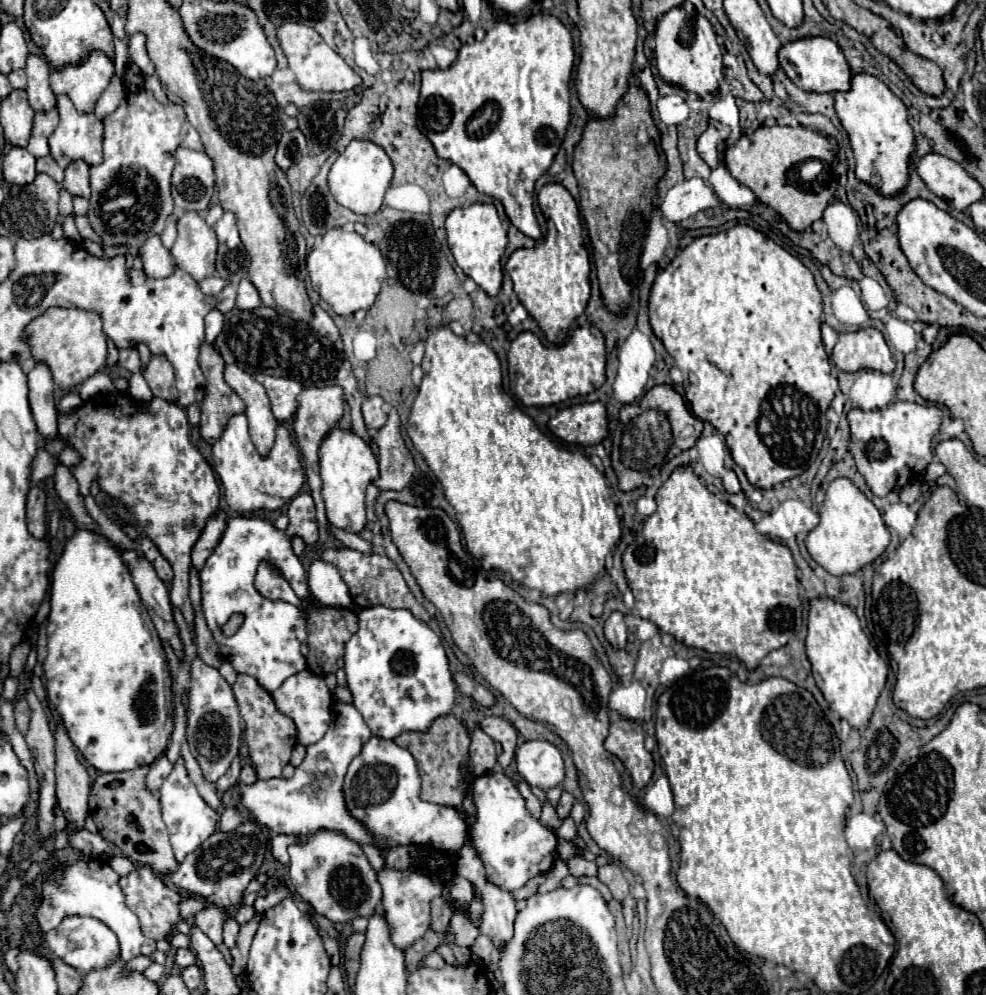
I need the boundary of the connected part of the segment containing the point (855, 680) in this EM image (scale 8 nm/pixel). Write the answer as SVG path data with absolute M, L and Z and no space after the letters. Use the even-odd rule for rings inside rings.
M815 598L809 602L809 632L805 652L811 662L811 674L829 708L845 718L853 728L863 730L871 718L879 692L887 680L887 662L871 646L861 630L857 614L831 598Z

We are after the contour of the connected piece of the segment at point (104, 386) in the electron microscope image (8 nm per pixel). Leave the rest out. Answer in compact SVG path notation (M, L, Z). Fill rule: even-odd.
M99 370L97 374L93 374L91 378L87 378L83 384L79 384L79 388L77 388L77 392L79 392L79 396L83 398L83 400L89 400L89 398L93 398L93 396L97 396L97 394L105 394L105 392L115 392L117 388L113 386L113 382L111 382L111 376L107 374L107 372L103 372L103 370Z

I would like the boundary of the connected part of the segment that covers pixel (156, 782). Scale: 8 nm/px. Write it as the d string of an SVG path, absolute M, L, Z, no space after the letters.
M163 756L157 764L153 764L153 768L149 770L149 774L147 774L147 786L149 786L149 790L153 790L153 792L157 792L159 788L161 788L161 784L163 784L163 780L169 776L169 772L171 772L171 768L173 768L173 764L167 760L167 756Z

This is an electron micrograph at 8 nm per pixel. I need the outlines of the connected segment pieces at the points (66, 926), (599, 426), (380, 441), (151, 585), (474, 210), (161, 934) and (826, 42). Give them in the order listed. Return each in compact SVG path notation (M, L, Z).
M83 916L65 918L57 930L45 934L45 942L65 964L77 968L83 974L87 974L91 970L107 968L109 964L113 964L119 958L117 936L103 922L99 922L95 918L83 918Z
M587 402L563 408L553 416L547 428L561 440L593 446L607 436L605 406L601 402Z
M395 408L389 412L387 424L375 434L379 456L379 478L375 480L379 490L403 490L413 476L415 464L401 438L401 420Z
M123 550L123 560L131 570L133 582L141 594L141 600L157 628L157 634L163 642L167 642L175 656L181 660L181 656L185 656L183 652L183 642L179 638L179 630L173 622L173 614L171 614L171 602L169 602L169 594L165 584L157 578L153 566L143 558L137 556L135 552L125 552Z
M471 204L467 208L455 208L447 220L447 244L455 256L459 268L477 282L489 296L497 296L501 290L503 274L501 274L501 256L507 246L507 230L503 228L497 210L493 204Z
M137 866L127 876L121 876L119 884L121 884L121 890L125 894L127 908L133 910L139 916L141 930L143 930L145 936L149 936L153 940L161 940L161 938L165 938L169 934L171 926L183 922L183 916L179 914L179 902L185 900L185 894L165 886L165 882L151 868Z
M805 36L797 38L793 42L785 42L779 52L779 64L785 70L785 74L795 82L799 88L809 92L837 92L837 90L849 90L849 78L851 70L849 64L831 38L823 36Z

